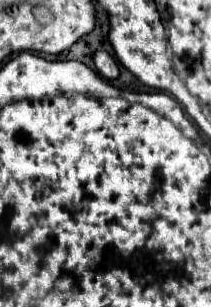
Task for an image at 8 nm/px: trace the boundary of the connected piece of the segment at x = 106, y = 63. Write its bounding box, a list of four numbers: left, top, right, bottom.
[93,50,119,80]

